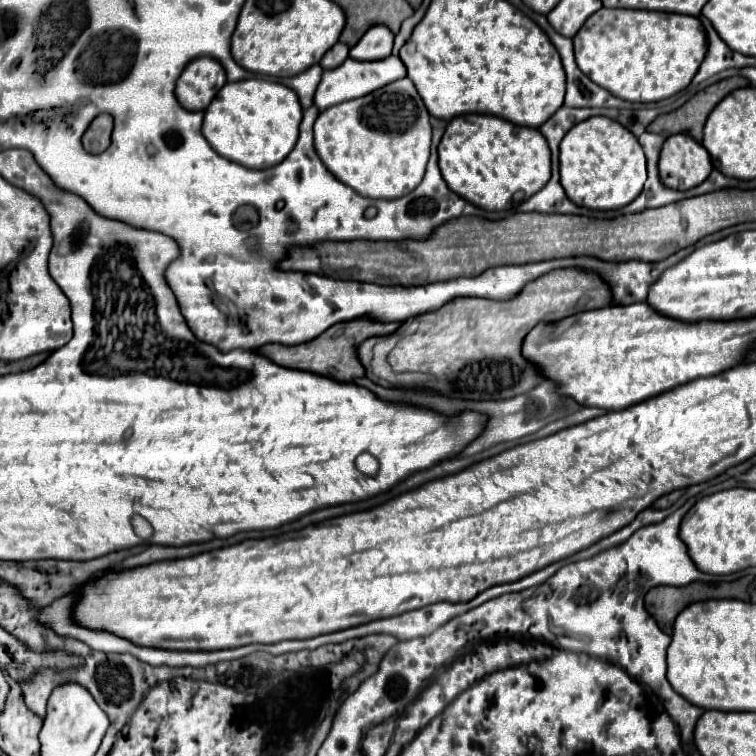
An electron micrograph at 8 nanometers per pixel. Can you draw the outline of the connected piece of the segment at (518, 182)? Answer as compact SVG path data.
M463 114L447 124L439 144L439 168L447 186L487 212L517 208L551 178L551 152L535 128L515 126L489 114Z

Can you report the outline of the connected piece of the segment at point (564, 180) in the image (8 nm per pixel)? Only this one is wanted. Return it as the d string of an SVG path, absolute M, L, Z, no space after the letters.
M595 116L575 124L561 140L561 184L569 200L589 210L617 210L631 204L647 180L645 154L637 138L619 122Z

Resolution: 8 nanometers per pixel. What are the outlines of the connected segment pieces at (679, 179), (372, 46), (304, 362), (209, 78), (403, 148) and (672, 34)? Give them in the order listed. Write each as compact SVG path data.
M673 134L665 140L659 154L661 184L671 190L689 190L699 186L711 174L707 150L687 134Z
M385 24L371 26L363 38L349 50L349 58L353 60L383 60L391 56L393 48L393 32Z
M357 318L357 320L349 320L349 322L339 322L339 332L335 332L335 338L321 334L319 338L301 344L301 346L281 346L281 344L265 344L263 348L259 348L259 354L267 356L269 360L275 360L277 364L283 364L285 368L297 368L297 370L307 370L307 372L317 372L321 376L329 376L333 380L341 380L341 382L351 382L353 378L365 376L365 368L357 358L357 346L371 338L371 336L387 336L393 334L397 328L401 326L401 322L379 322L379 320L369 320L365 318Z
M203 56L189 62L177 80L175 96L185 110L205 110L227 82L219 60Z
M409 78L363 98L323 110L315 122L315 150L327 170L365 198L401 198L423 180L431 148L429 112Z
M601 8L583 24L573 42L581 72L629 102L659 102L681 92L707 54L707 38L699 18L655 10Z

